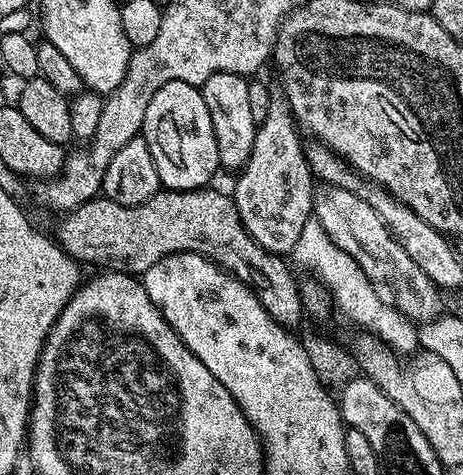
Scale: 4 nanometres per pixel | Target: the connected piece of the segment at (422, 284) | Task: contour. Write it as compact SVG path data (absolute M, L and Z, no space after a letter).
M317 183L313 192L312 216L320 222L329 240L352 257L370 281L376 286L388 286L392 290L393 305L405 317L416 324L423 324L437 319L443 313L443 293L405 253L380 214L364 198L344 187Z

